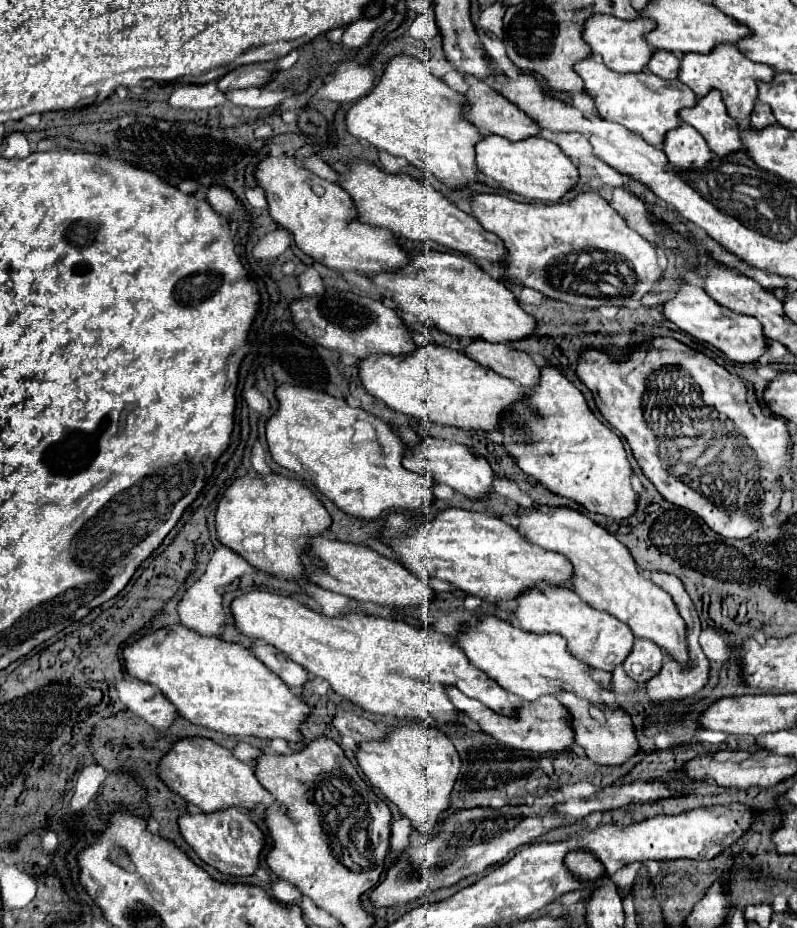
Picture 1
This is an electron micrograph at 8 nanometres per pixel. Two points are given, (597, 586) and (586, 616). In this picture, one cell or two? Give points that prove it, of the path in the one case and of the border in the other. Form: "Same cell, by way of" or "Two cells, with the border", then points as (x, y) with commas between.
Two cells, with the border (570, 587), (589, 606), (613, 614), (616, 619), (627, 624), (633, 631), (634, 644)

